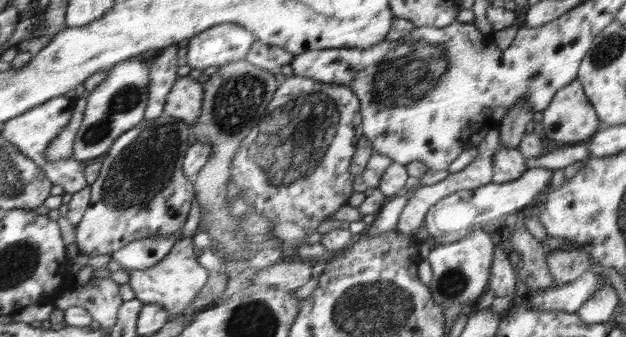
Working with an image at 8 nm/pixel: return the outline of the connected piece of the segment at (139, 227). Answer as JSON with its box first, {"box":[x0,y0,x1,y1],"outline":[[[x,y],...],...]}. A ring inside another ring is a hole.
{"box":[74,113,195,255],"outline":[[[163,113],[157,118],[145,120],[143,123],[140,123],[139,126],[133,127],[131,131],[125,132],[115,143],[113,143],[111,150],[102,157],[102,165],[98,177],[95,179],[95,182],[90,185],[89,207],[87,208],[87,211],[85,211],[85,215],[80,221],[80,224],[75,228],[74,239],[79,248],[79,255],[111,255],[113,252],[120,251],[120,248],[123,248],[125,245],[133,243],[134,241],[145,239],[152,235],[155,237],[169,237],[174,233],[177,233],[177,230],[186,223],[189,212],[191,212],[191,202],[193,202],[193,198],[195,198],[193,182],[191,182],[191,179],[187,180],[187,178],[181,174],[183,156],[185,156],[185,152],[188,152],[187,148],[189,148],[189,134],[191,134],[191,132],[189,132],[189,124],[185,123],[183,119]]]}

